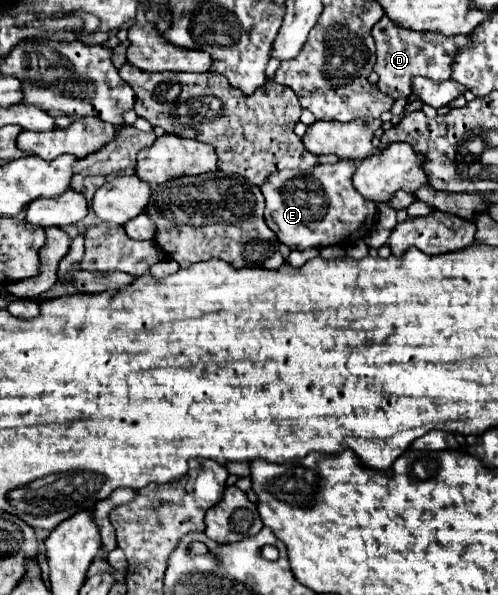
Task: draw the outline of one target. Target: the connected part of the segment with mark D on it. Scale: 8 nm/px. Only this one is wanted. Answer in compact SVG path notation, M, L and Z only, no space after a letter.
M384 16L374 28L372 38L376 42L376 64L378 72L378 88L380 92L392 98L406 98L412 92L412 80L423 76L432 80L447 80L452 74L452 60L456 54L472 44L470 36L440 36L438 32L412 32L408 28L398 26L388 16Z

